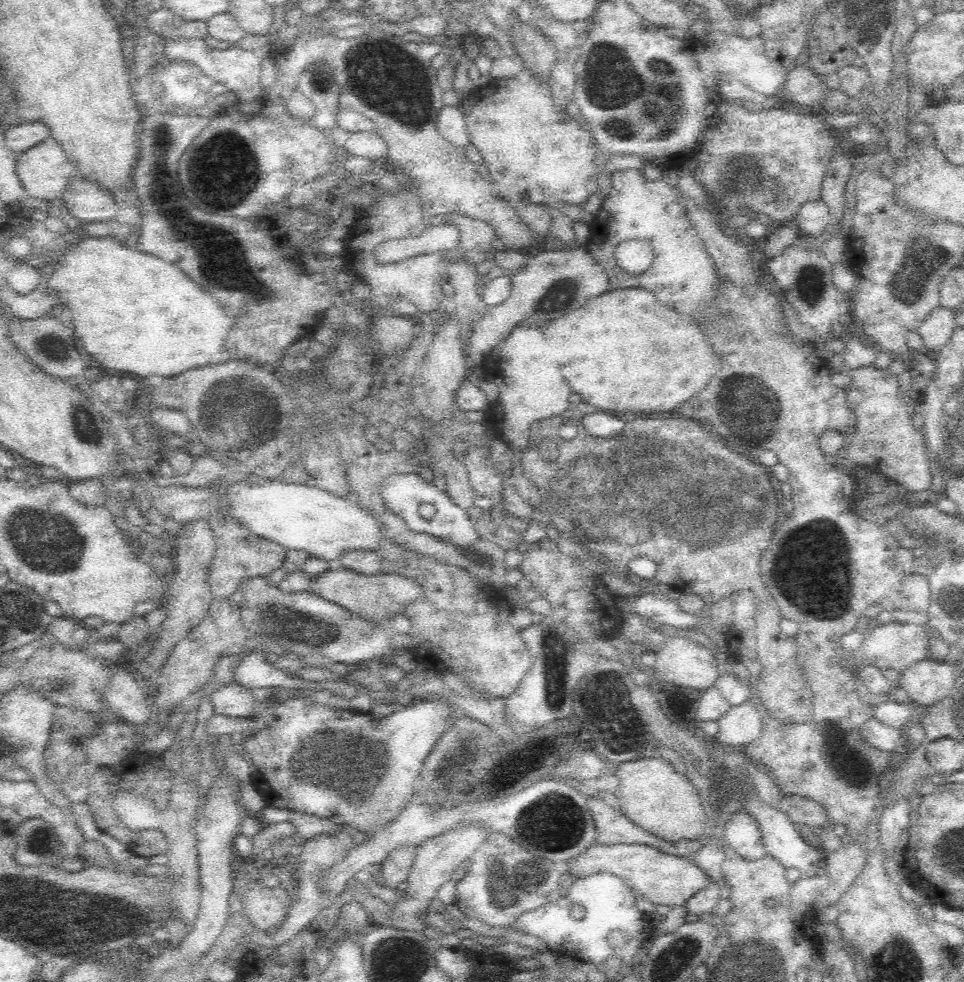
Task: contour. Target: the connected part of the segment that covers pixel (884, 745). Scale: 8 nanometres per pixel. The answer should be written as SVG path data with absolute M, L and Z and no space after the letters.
M870 718L862 730L860 730L864 742L868 742L872 748L876 750L884 750L888 754L896 754L900 750L904 750L904 734L902 730L894 730L890 726L884 726L880 724L878 720Z

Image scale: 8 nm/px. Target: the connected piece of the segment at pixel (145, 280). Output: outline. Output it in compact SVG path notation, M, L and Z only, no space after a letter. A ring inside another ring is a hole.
M82 238L82 242L78 244L68 244L68 248L64 250L64 254L58 258L58 266L54 270L54 274L50 276L48 280L48 290L56 290L64 302L66 312L72 312L74 318L66 318L70 328L76 326L76 332L74 336L82 338L84 342L84 348L88 354L92 354L98 362L102 362L102 366L110 368L110 370L122 370L122 372L130 372L130 374L138 374L138 376L152 376L152 378L172 378L172 376L178 376L186 370L194 370L198 366L206 366L212 362L212 356L214 354L220 354L222 348L224 348L224 342L230 334L230 320L226 316L226 312L222 310L222 306L216 302L216 298L212 294L206 294L206 290L202 290L198 286L198 282L192 282L190 278L186 278L186 274L182 274L182 270L174 264L168 264L160 258L154 258L150 254L142 254L138 250L130 250L122 244L118 244L114 238Z

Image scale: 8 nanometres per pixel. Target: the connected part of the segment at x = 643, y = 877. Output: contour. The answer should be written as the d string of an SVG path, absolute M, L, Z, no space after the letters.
M594 844L578 852L578 856L570 858L570 862L566 864L568 864L566 880L570 880L570 876L586 878L600 872L610 872L610 876L614 874L618 878L624 878L624 882L630 886L630 892L636 898L646 898L648 902L654 902L656 906L664 904L670 908L684 906L688 898L692 898L712 880L688 858L664 854L658 848L648 846L648 844Z

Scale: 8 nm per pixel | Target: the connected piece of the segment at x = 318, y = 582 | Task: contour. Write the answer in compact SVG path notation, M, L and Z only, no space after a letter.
M340 568L336 572L326 570L320 576L312 578L310 580L310 592L324 598L324 600L328 600L328 602L344 606L352 614L358 614L358 616L368 618L372 622L380 622L380 620L384 620L388 616L402 614L406 610L406 606L410 602L414 602L414 598L418 598L418 594L422 594L422 588L414 580L398 576L398 574L364 576L364 574Z

